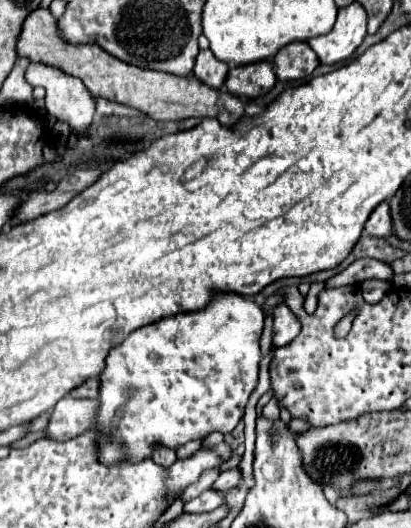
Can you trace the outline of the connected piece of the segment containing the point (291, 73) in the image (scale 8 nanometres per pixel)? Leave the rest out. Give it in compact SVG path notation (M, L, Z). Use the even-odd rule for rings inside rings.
M295 41L285 45L275 57L275 73L279 81L297 81L307 79L313 69L319 65L317 55L305 41Z

